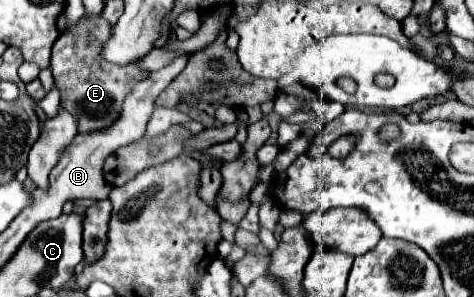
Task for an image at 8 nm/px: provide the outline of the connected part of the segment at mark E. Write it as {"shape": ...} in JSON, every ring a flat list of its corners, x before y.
{"shape":[[83,16,69,32,63,32,51,52,51,72,57,90,61,92,63,108,77,116,77,130,79,134,89,134,111,126,123,108,123,100,133,92,133,86,141,82,149,72,139,68,139,60,129,62,127,66,117,66,101,58,103,44,111,36,111,24,97,16]]}

